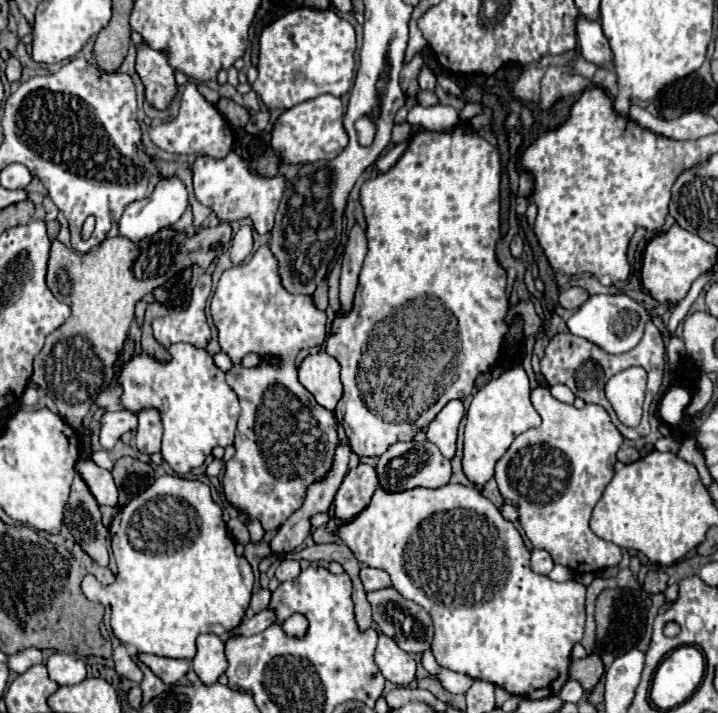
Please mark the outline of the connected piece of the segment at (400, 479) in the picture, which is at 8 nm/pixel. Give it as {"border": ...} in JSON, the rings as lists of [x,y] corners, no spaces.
{"border":[[[418,440],[412,442],[396,442],[392,444],[376,462],[376,472],[378,472],[378,480],[380,486],[384,486],[390,492],[400,492],[400,490],[410,490],[416,486],[424,486],[424,488],[440,488],[444,484],[450,482],[452,476],[452,468],[450,468],[450,460],[442,456],[442,452],[436,448],[436,444],[424,440],[422,444],[418,444]]]}

